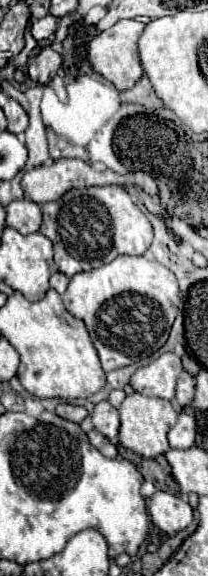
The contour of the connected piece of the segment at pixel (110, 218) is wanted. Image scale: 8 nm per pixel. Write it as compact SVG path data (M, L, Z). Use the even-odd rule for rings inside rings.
M118 185L70 189L58 201L44 203L42 211L44 211L44 219L42 219L40 233L46 235L52 241L52 245L54 245L54 263L68 277L72 277L80 271L90 271L94 267L102 267L102 265L114 261L118 255L144 255L144 251L152 243L152 225L150 225L150 221L136 207L136 203L128 195L128 191L118 187Z

